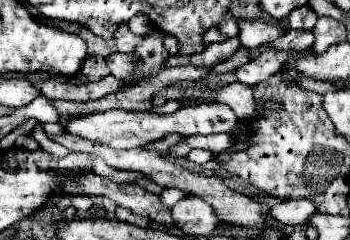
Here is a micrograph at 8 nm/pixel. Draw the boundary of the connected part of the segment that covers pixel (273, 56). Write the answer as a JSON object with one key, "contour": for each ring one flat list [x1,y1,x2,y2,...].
{"contour":[[266,49,256,59,252,59,246,65,242,65,234,73,234,77,236,77,238,83,254,87,260,81,266,81,270,75,278,73,284,67,284,63,288,63,296,53,304,55,304,53,312,53,312,49,308,49,308,51,292,51,292,53,284,53,284,51,278,51,278,49]]}

